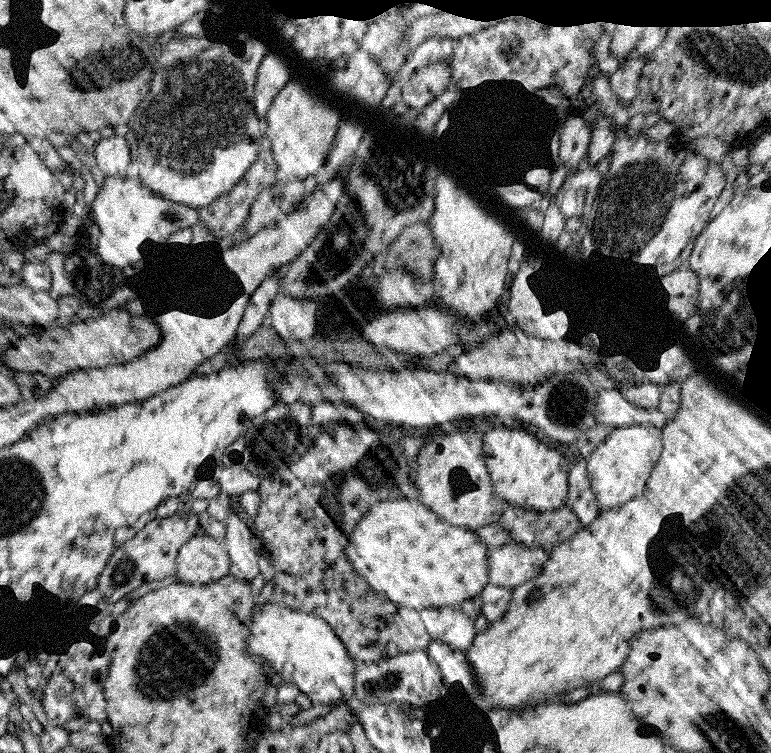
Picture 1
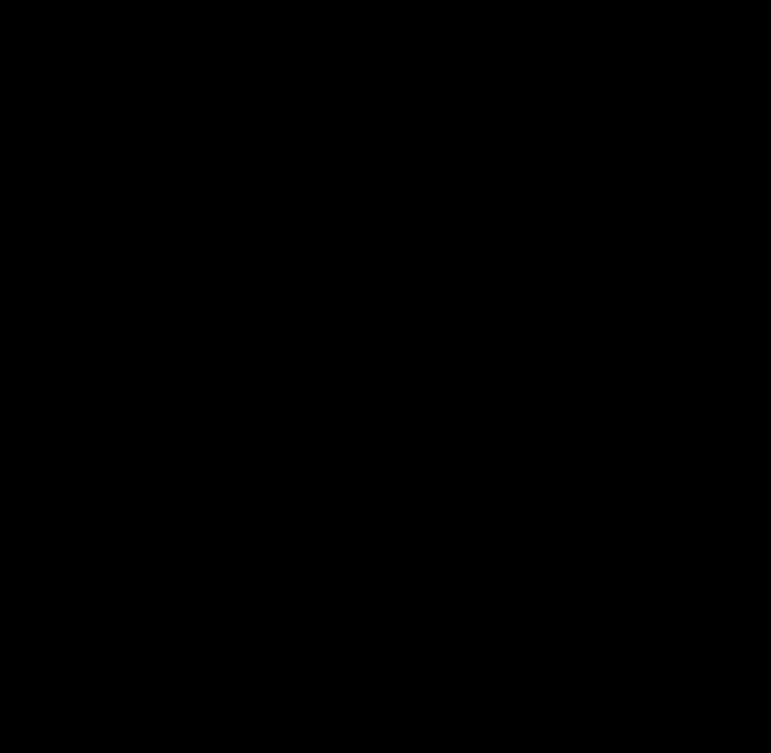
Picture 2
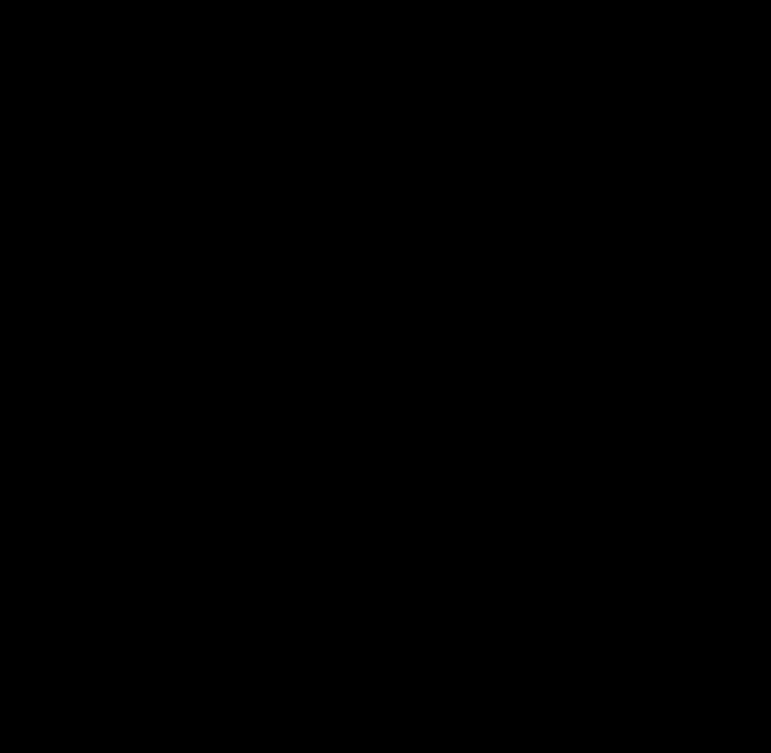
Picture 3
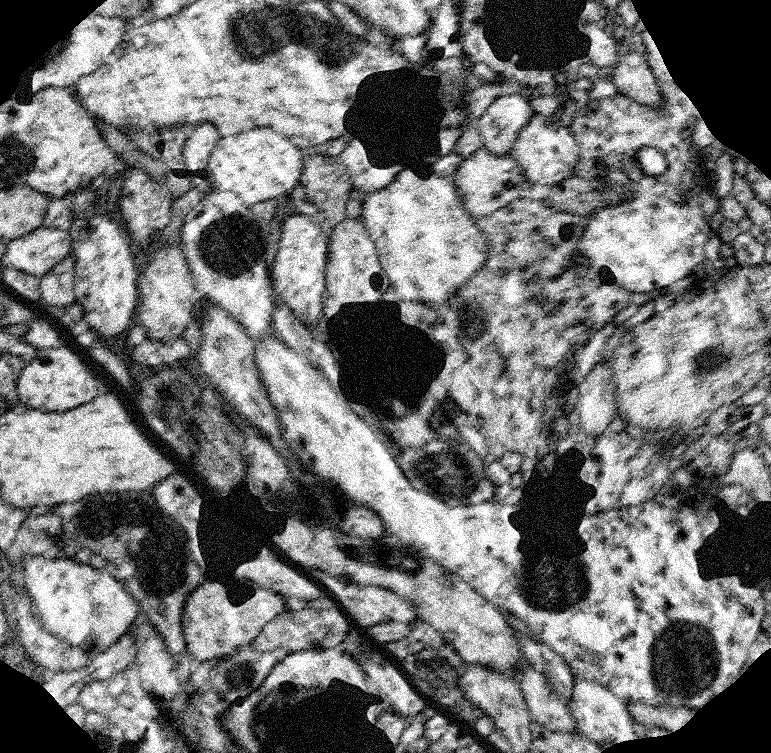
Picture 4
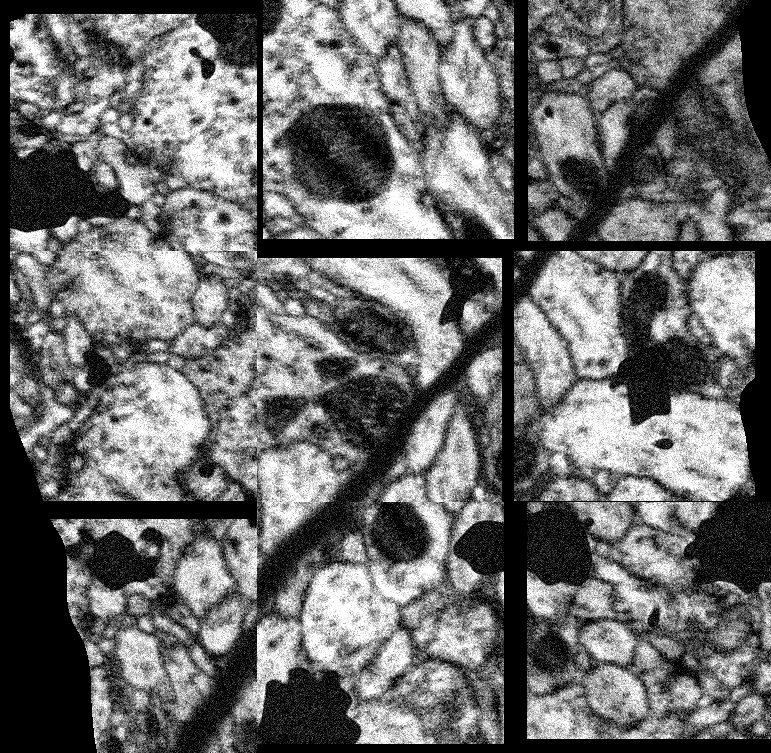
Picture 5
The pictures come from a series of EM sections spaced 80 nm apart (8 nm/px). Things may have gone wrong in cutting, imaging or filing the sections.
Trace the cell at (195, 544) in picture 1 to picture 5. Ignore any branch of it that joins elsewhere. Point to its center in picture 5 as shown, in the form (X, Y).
(211, 299)

